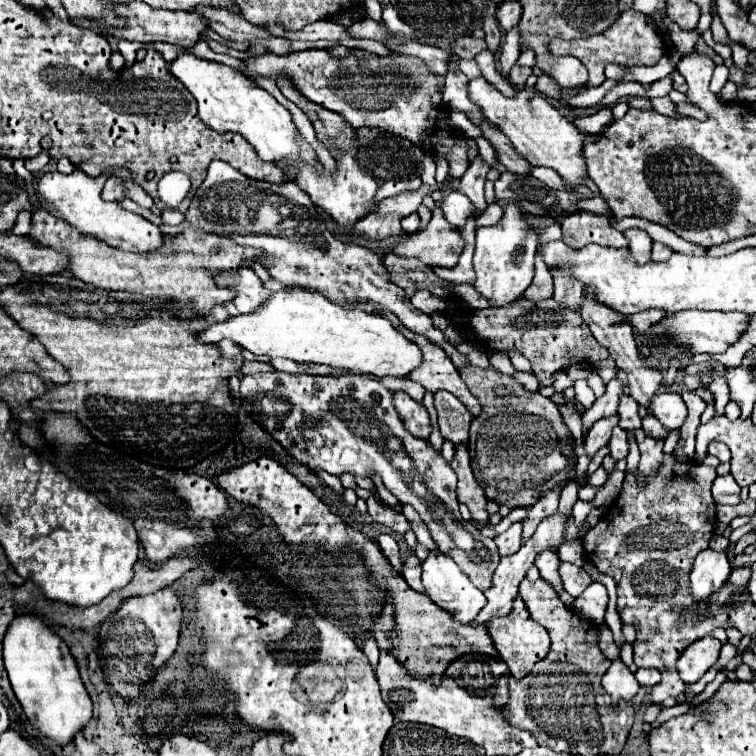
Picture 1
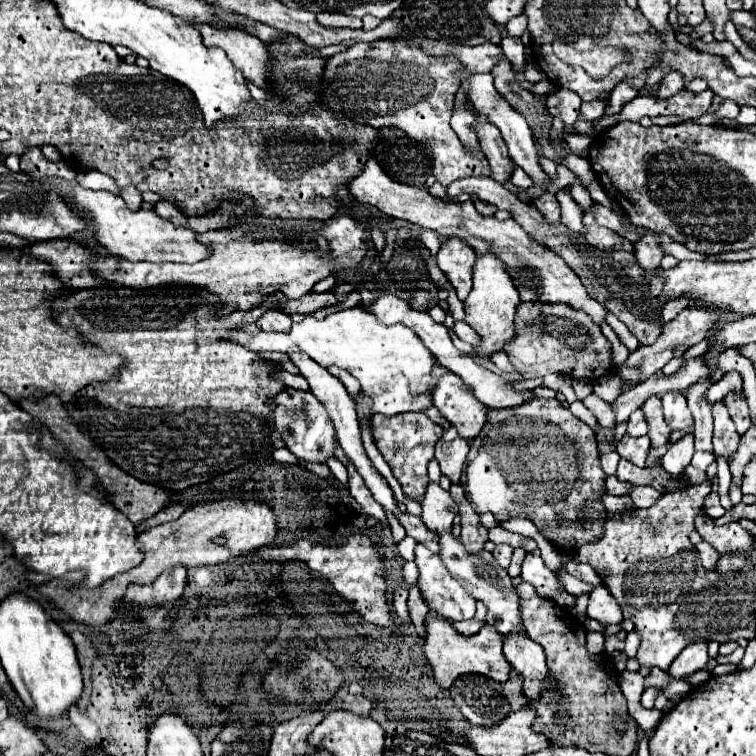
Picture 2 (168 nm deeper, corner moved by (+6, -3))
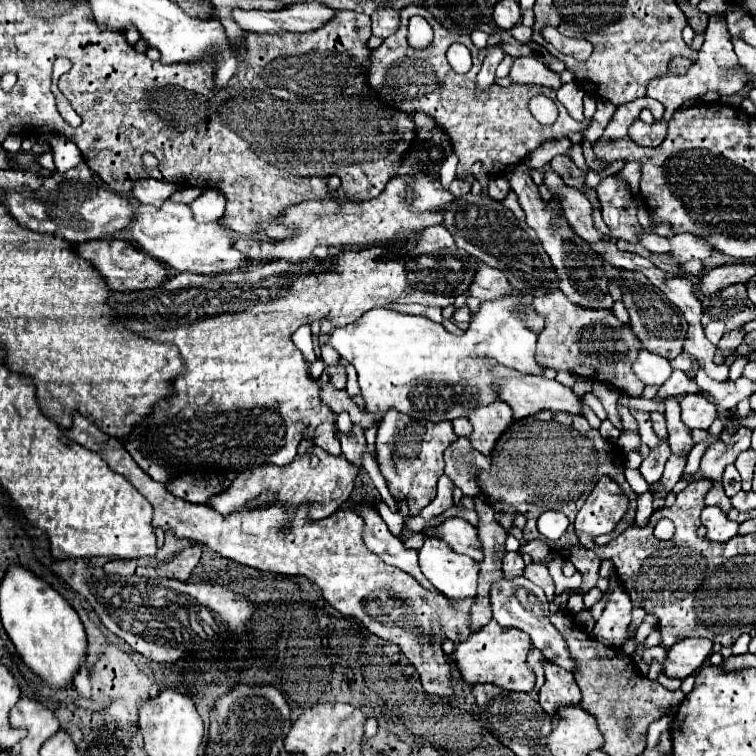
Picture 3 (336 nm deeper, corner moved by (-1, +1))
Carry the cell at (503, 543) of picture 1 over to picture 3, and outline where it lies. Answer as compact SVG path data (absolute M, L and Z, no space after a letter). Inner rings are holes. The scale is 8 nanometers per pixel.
M506 553L504 561L502 561L502 571L506 579L516 579L520 575L524 575L524 561L520 557L520 553Z

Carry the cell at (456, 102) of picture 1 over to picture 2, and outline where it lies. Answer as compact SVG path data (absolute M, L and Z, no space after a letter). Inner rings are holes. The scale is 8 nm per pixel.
M475 111L475 133L481 143L481 151L485 153L487 161L489 161L491 179L505 183L507 173L513 171L513 161L509 159L509 153L507 153L507 147L505 147L505 141L501 137L499 129L493 123L489 123L489 119L481 117Z

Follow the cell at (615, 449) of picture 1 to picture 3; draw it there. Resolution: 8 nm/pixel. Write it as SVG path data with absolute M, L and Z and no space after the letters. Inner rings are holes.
M740 429L728 443L718 439L716 443L712 443L706 449L706 453L700 461L700 469L692 477L720 481L722 473L724 473L724 467L734 463L736 457L746 449L750 449L750 431L746 431L746 429Z

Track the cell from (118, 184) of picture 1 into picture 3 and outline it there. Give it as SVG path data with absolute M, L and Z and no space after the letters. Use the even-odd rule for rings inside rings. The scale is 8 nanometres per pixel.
M140 179L140 181L136 181L136 185L132 189L134 197L140 203L154 205L154 207L160 207L176 191L180 191L180 185L176 185L176 183L162 183L162 181L156 181L156 179Z

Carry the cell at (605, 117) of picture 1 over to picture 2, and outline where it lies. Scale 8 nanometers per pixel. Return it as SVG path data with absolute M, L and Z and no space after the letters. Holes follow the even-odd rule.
M625 83L617 85L617 87L611 91L611 97L609 97L609 103L605 105L603 117L611 117L611 115L615 115L617 111L621 111L623 105L625 105L627 101L635 99L637 93L639 93L639 91L637 91L635 87L631 87L631 85L625 85Z

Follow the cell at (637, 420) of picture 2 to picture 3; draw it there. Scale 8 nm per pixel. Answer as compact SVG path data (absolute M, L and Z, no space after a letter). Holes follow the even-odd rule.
M652 413L652 427L654 427L654 433L660 437L660 439L666 439L666 421L664 421L664 415L662 413Z

